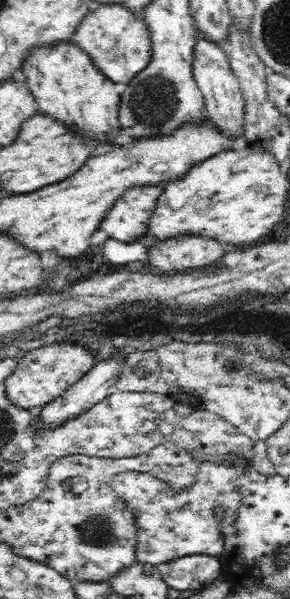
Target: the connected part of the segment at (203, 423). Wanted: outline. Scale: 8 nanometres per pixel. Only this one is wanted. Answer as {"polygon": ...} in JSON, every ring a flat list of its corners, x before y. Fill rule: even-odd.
{"polygon":[[194,410,188,416,179,417,174,431,167,436,178,447,188,451,194,459,200,462,229,463,232,461,231,454,236,455,236,457,242,455,242,457,250,461,255,446,252,439,240,432,236,426,230,424,222,416,204,410]]}

